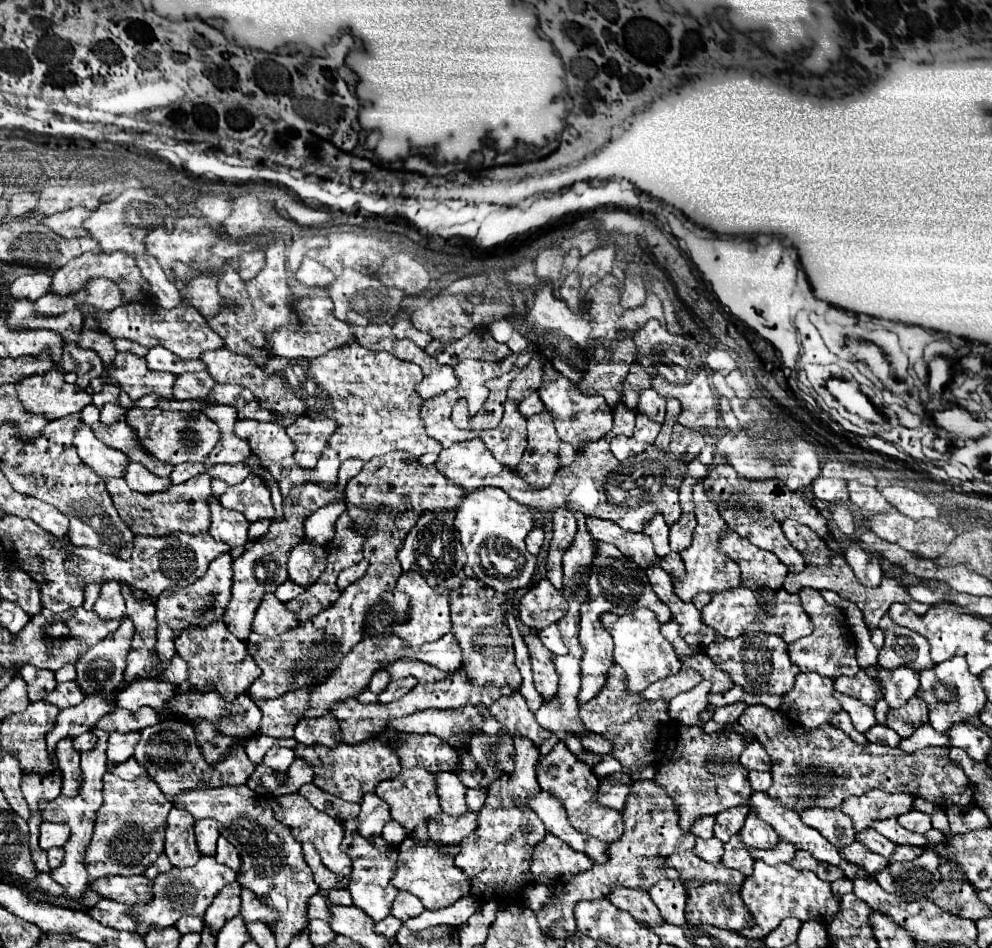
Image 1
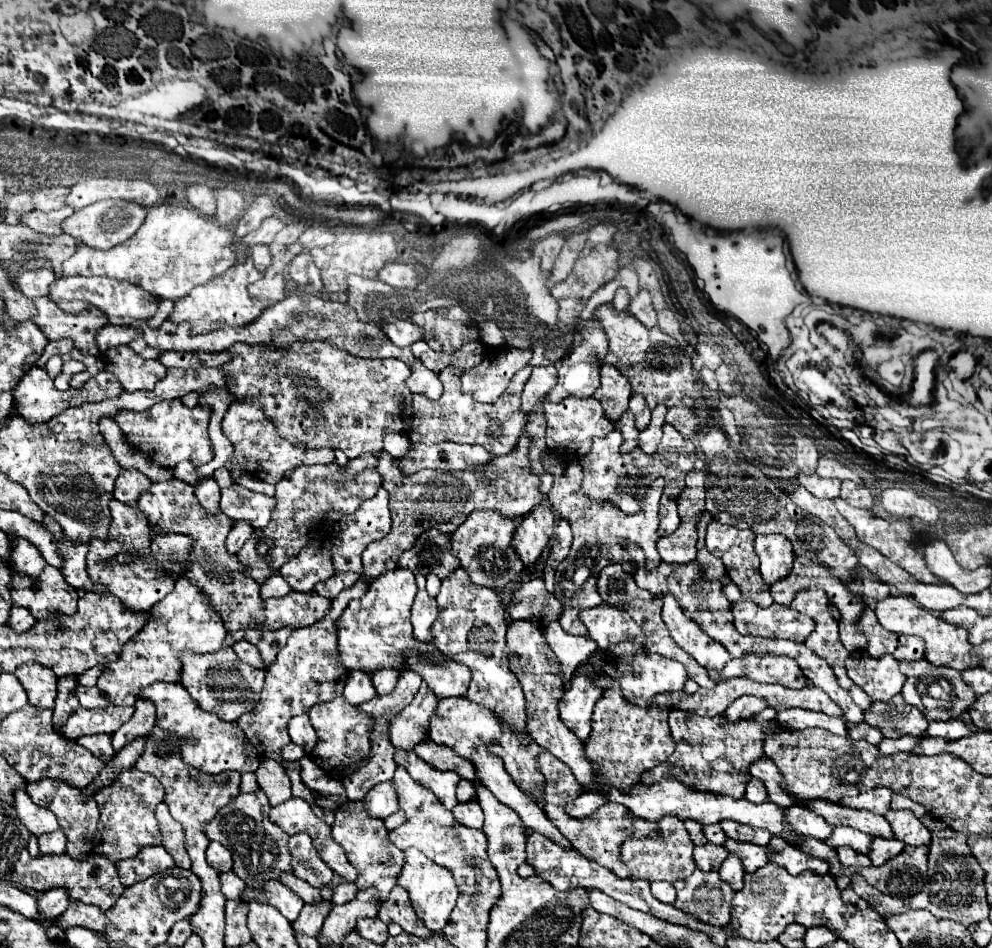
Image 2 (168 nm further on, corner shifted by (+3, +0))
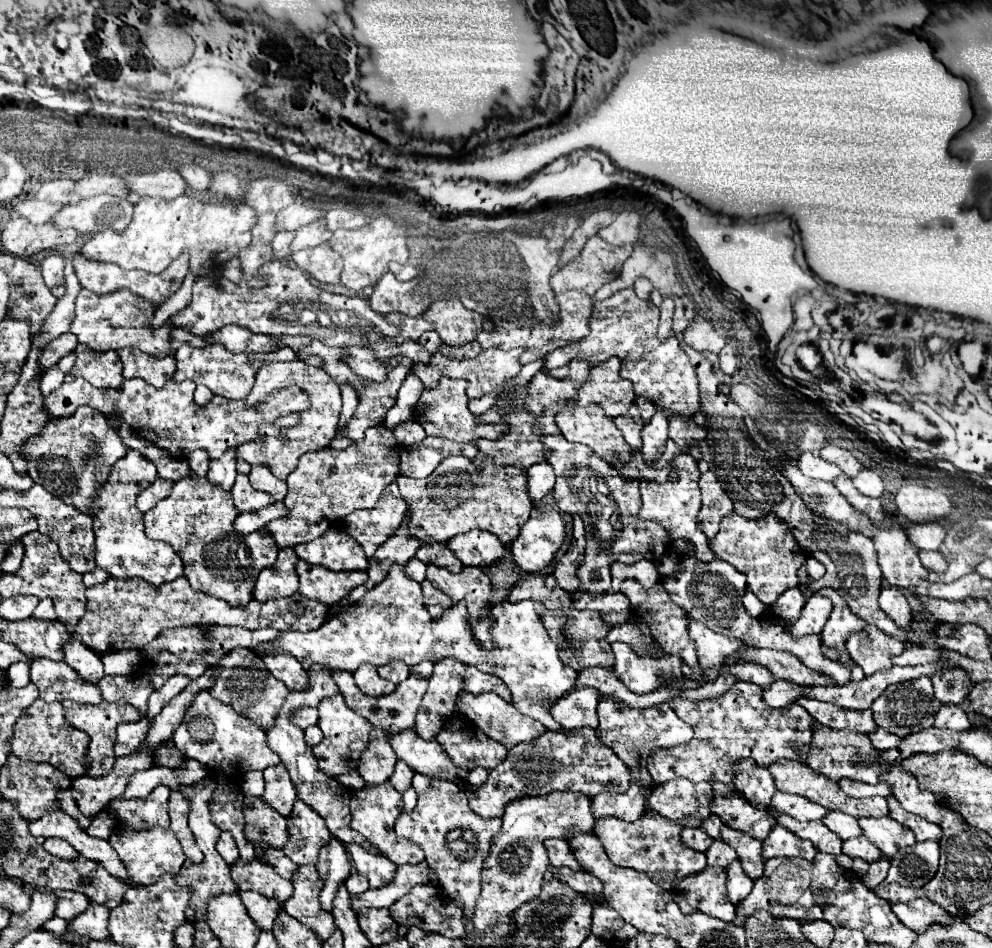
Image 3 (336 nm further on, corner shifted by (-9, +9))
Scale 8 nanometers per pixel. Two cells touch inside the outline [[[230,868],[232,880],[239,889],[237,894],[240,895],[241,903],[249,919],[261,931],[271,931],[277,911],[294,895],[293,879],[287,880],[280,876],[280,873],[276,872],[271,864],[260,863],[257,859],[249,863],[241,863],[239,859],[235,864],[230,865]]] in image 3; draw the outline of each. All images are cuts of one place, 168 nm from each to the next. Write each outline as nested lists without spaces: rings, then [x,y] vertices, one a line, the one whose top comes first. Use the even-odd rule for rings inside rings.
[[[240,859],[235,864],[230,865],[231,876],[234,883],[237,884],[239,891],[253,891],[268,899],[277,900],[279,904],[284,905],[294,895],[293,879],[287,880],[280,876],[271,864],[260,863],[257,859],[249,863],[241,863]]]
[[[239,891],[237,894],[240,895],[241,903],[256,927],[261,931],[271,931],[273,920],[282,905],[277,900],[268,899],[253,891]]]

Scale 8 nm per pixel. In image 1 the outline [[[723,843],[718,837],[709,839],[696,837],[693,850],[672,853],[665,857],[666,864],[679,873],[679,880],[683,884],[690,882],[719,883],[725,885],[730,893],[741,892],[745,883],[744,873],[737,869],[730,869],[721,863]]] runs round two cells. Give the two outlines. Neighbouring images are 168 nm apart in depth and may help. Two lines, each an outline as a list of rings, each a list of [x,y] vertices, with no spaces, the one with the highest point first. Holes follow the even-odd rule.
[[[711,836],[709,839],[696,837],[693,853],[711,864],[719,864],[723,855],[723,843],[718,837]]]
[[[693,850],[672,853],[665,857],[666,864],[679,873],[679,880],[683,884],[690,882],[698,883],[719,883],[725,885],[730,893],[741,892],[745,883],[744,873],[737,869],[730,869],[719,862],[719,864],[707,863],[693,853]]]

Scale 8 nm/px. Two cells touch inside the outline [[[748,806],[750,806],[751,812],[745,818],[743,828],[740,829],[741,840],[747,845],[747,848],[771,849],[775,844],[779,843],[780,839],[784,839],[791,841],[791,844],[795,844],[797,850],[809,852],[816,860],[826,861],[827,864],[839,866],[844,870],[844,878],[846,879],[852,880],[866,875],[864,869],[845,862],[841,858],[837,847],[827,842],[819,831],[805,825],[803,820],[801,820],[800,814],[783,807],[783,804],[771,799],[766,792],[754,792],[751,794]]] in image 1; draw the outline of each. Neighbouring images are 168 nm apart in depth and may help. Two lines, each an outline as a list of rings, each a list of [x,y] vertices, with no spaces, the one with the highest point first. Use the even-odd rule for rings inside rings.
[[[754,792],[751,794],[748,806],[750,806],[751,811],[759,816],[760,819],[763,819],[763,821],[767,822],[772,829],[775,829],[775,832],[776,834],[779,834],[780,839],[791,841],[791,844],[795,844],[797,850],[809,852],[816,860],[826,861],[827,864],[839,866],[844,870],[844,878],[852,880],[856,879],[856,877],[863,877],[866,875],[864,869],[856,867],[849,862],[845,862],[844,859],[841,858],[841,854],[839,853],[839,850],[837,850],[837,847],[832,843],[827,842],[825,837],[823,837],[819,831],[805,825],[803,820],[801,820],[800,814],[783,807],[783,804],[771,799],[766,792]]]
[[[753,811],[745,818],[743,828],[740,829],[740,836],[747,848],[771,849],[780,841],[775,829],[772,829]]]

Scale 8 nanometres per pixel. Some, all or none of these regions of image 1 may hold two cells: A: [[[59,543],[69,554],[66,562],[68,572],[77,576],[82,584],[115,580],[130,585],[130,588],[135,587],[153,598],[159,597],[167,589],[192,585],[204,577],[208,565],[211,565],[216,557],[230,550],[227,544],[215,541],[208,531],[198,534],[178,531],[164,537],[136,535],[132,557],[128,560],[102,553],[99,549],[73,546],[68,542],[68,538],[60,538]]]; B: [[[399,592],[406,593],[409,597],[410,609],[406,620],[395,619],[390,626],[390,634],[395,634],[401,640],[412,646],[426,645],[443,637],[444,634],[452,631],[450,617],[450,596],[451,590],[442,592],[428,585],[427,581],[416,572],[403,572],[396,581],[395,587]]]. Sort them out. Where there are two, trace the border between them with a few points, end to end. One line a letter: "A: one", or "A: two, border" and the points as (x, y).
A: one
B: one

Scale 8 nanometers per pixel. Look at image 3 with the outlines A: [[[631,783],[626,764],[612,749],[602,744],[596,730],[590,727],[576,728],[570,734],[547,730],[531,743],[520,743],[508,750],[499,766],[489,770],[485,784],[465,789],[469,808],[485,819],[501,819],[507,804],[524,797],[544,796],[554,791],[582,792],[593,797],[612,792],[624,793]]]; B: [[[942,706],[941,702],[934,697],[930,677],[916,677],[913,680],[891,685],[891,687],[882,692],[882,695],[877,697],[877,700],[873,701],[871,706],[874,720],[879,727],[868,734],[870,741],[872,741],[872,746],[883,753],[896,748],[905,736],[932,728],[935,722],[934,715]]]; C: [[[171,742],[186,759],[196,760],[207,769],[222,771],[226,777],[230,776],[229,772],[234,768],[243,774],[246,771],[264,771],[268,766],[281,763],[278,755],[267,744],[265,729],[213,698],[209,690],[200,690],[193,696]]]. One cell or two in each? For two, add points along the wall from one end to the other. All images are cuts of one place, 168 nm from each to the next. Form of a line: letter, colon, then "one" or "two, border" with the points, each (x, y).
A: one
B: two, border (879, 728), (883, 727), (891, 731), (900, 739)
C: one

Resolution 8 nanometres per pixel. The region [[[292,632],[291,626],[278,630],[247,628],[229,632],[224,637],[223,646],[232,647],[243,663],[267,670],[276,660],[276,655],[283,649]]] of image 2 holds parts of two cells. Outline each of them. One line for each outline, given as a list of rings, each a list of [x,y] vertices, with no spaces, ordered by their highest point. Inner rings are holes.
[[[285,626],[278,630],[263,630],[261,628],[247,628],[229,632],[224,637],[223,646],[233,647],[238,641],[248,641],[260,651],[262,660],[266,665],[272,665],[279,650],[283,649],[285,642],[291,637],[293,629]]]
[[[238,641],[233,645],[232,649],[236,652],[236,655],[243,663],[262,670],[268,669],[269,665],[264,664],[260,651],[255,645],[248,643],[248,641]]]

